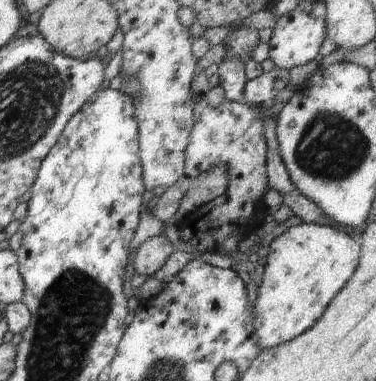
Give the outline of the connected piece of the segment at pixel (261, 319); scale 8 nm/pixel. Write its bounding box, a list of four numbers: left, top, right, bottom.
[252,222,360,350]

